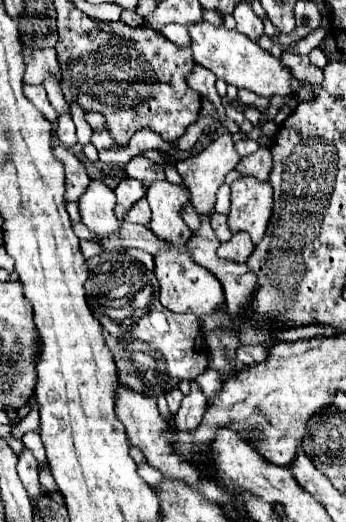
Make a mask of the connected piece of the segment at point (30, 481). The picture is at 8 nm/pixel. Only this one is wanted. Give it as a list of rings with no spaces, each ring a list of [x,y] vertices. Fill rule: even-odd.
[[[24,447],[22,453],[18,455],[18,459],[20,459],[20,461],[18,461],[18,475],[20,475],[20,479],[22,479],[24,489],[28,491],[30,499],[36,501],[36,499],[44,497],[42,485],[40,485],[40,481],[38,481],[38,463],[36,463],[32,451],[30,451],[28,447]]]

